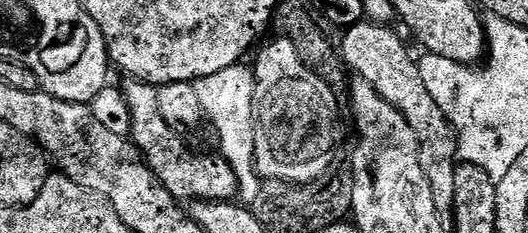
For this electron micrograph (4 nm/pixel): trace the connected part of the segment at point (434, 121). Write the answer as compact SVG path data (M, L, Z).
M370 19L346 26L343 37L343 61L362 80L369 82L398 113L407 120L409 127L417 135L420 146L428 154L432 153L439 162L430 170L431 190L435 196L435 206L441 211L452 208L455 199L455 172L457 170L457 138L455 130L447 121L447 116L437 107L437 99L429 95L425 79L421 79L419 61L411 58L407 45L386 24L376 23Z

